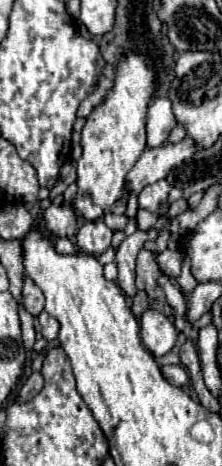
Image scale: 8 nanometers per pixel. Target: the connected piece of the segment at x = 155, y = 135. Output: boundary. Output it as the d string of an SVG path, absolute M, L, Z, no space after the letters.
M154 98L154 102L148 108L148 122L146 122L146 134L148 134L148 146L162 146L162 142L168 138L170 130L176 126L176 118L172 114L172 102L168 98Z

